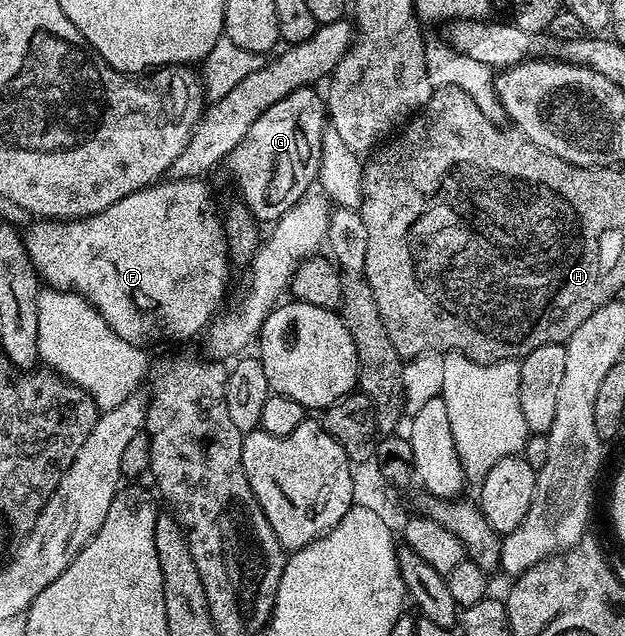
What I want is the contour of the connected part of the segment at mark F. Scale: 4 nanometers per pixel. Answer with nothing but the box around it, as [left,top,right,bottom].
[25,177,233,347]

